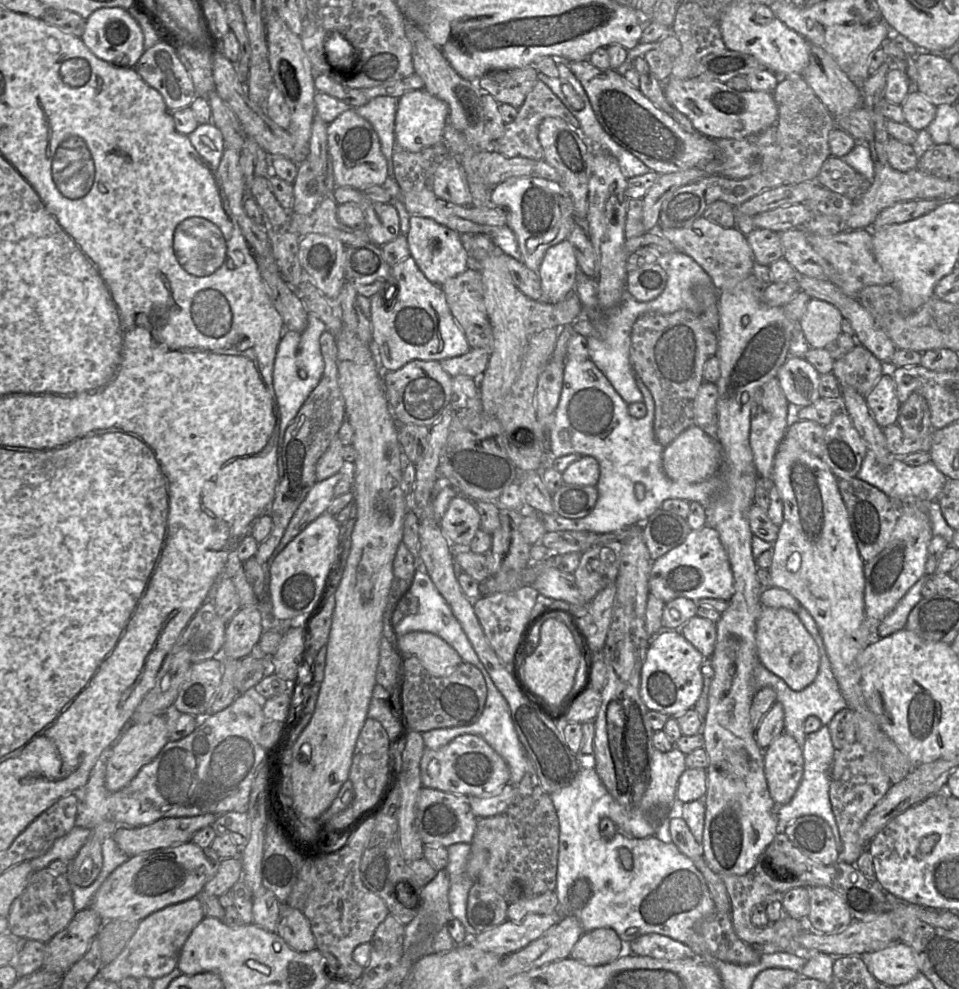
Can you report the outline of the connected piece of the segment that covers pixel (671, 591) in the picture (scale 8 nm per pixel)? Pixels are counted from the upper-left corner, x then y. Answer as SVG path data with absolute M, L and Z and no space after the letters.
M709 525L692 530L682 544L652 561L649 591L665 603L678 597L729 601L734 594L734 575L719 533Z

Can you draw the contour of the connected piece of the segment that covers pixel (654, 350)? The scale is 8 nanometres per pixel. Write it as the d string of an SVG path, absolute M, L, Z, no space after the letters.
M689 310L671 314L646 312L635 321L631 332L630 360L634 371L651 392L655 403L653 430L656 440L665 448L684 430L696 424L694 401L704 382L704 366L718 350L717 332L705 326L701 317Z

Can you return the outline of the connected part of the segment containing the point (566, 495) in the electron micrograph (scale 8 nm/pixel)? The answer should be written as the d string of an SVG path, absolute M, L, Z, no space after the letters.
M564 484L552 495L554 511L565 518L578 519L587 516L596 505L596 486Z

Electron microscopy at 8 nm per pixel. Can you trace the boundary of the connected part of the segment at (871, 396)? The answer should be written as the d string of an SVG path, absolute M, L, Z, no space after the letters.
M886 368L871 391L866 395L866 402L880 427L885 428L897 423L900 402L890 368Z

